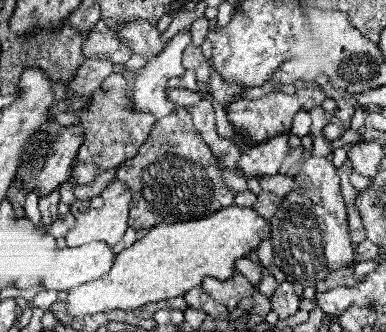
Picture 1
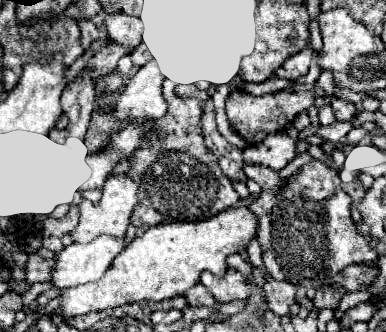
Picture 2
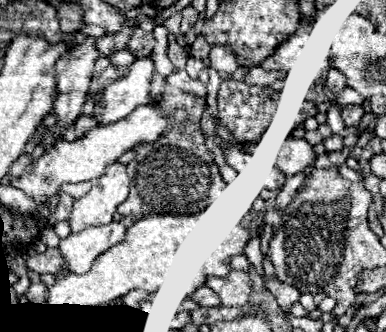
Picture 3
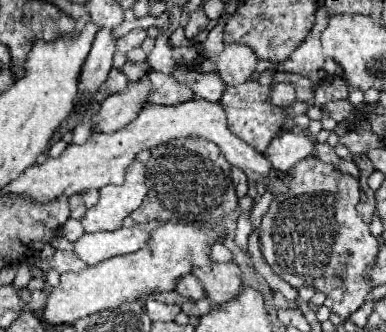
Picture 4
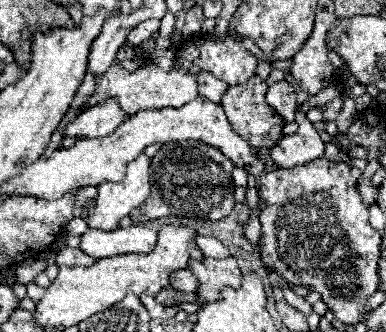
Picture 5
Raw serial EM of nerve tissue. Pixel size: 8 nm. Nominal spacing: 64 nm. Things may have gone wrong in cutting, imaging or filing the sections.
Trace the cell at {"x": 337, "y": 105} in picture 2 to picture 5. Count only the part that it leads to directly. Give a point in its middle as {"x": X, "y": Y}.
{"x": 332, "y": 109}

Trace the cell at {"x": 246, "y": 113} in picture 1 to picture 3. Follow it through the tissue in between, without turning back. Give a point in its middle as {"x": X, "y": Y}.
{"x": 246, "y": 112}

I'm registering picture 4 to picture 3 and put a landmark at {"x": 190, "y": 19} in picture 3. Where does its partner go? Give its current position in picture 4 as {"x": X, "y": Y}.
{"x": 201, "y": 25}

